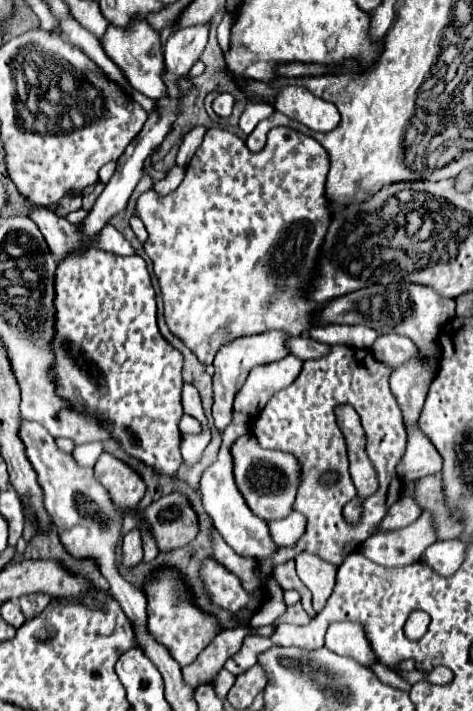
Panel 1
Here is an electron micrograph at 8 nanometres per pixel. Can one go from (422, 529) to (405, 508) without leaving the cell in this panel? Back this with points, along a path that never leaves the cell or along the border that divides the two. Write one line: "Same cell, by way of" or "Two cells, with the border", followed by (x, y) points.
Two cells, with the border (378, 531), (384, 532), (385, 530), (396, 530), (397, 528), (404, 528), (410, 526), (411, 524), (414, 524), (422, 516), (422, 511)

